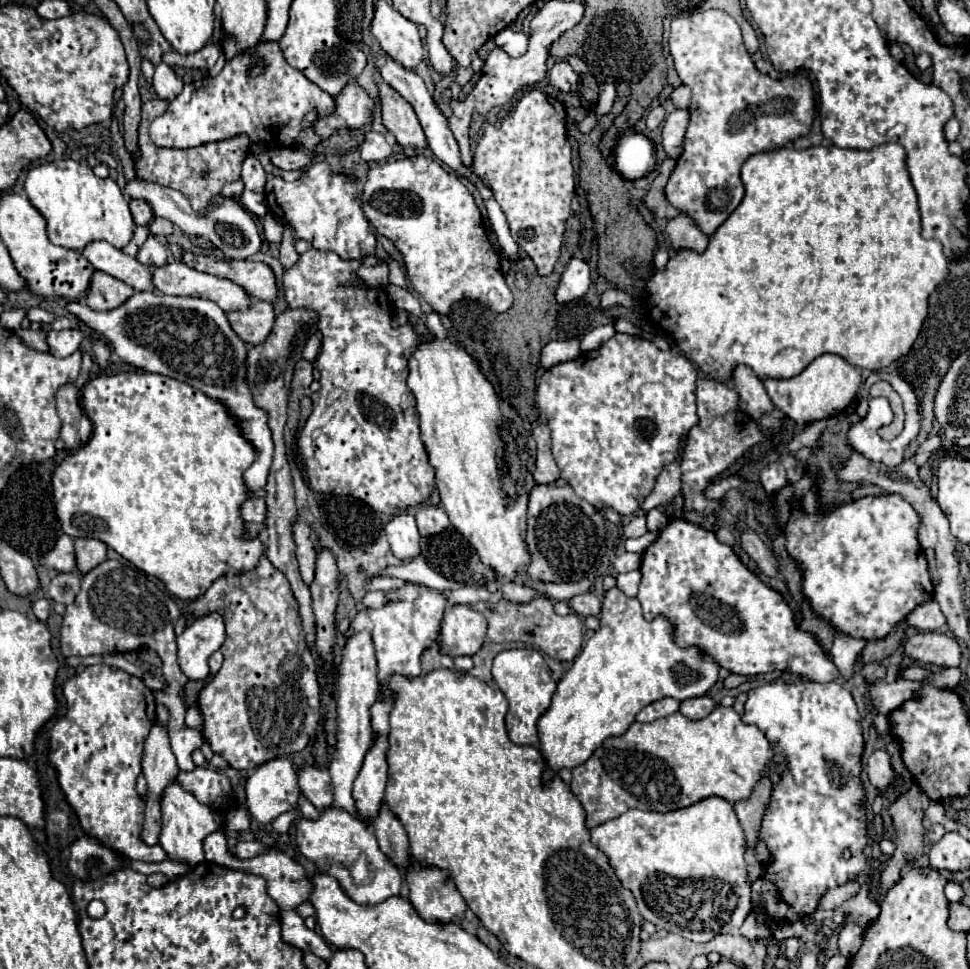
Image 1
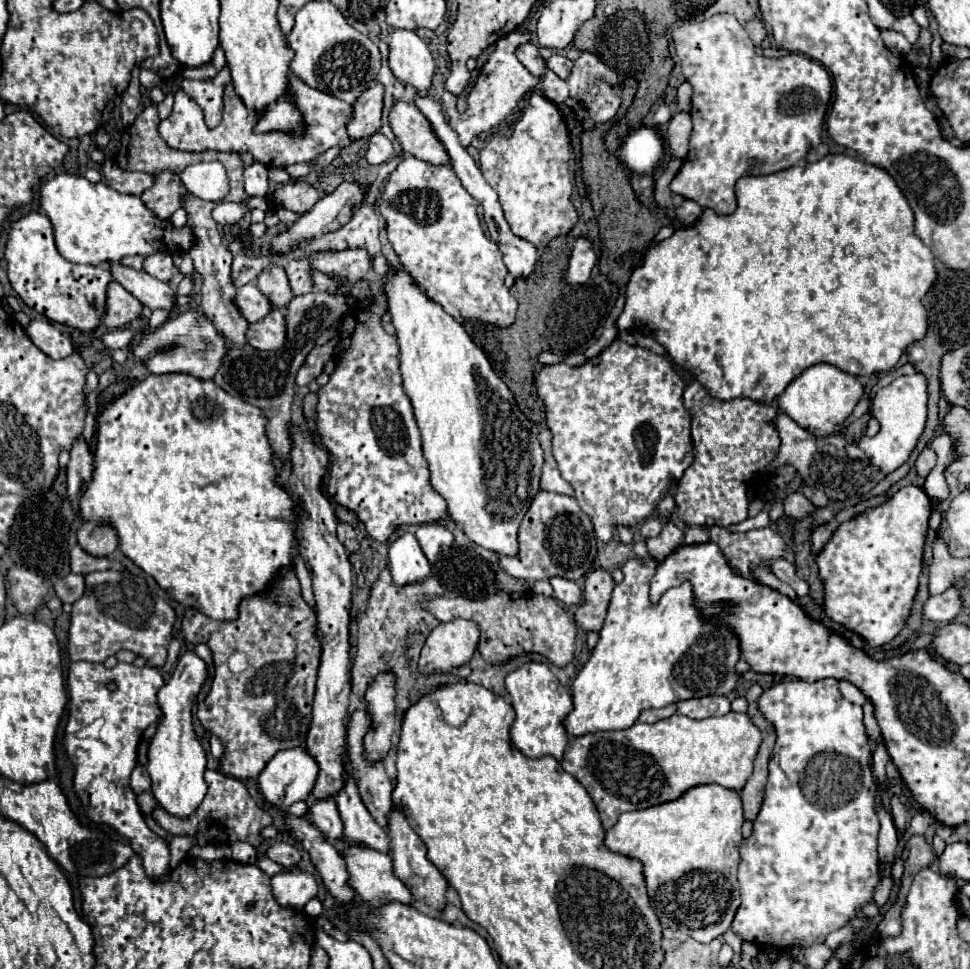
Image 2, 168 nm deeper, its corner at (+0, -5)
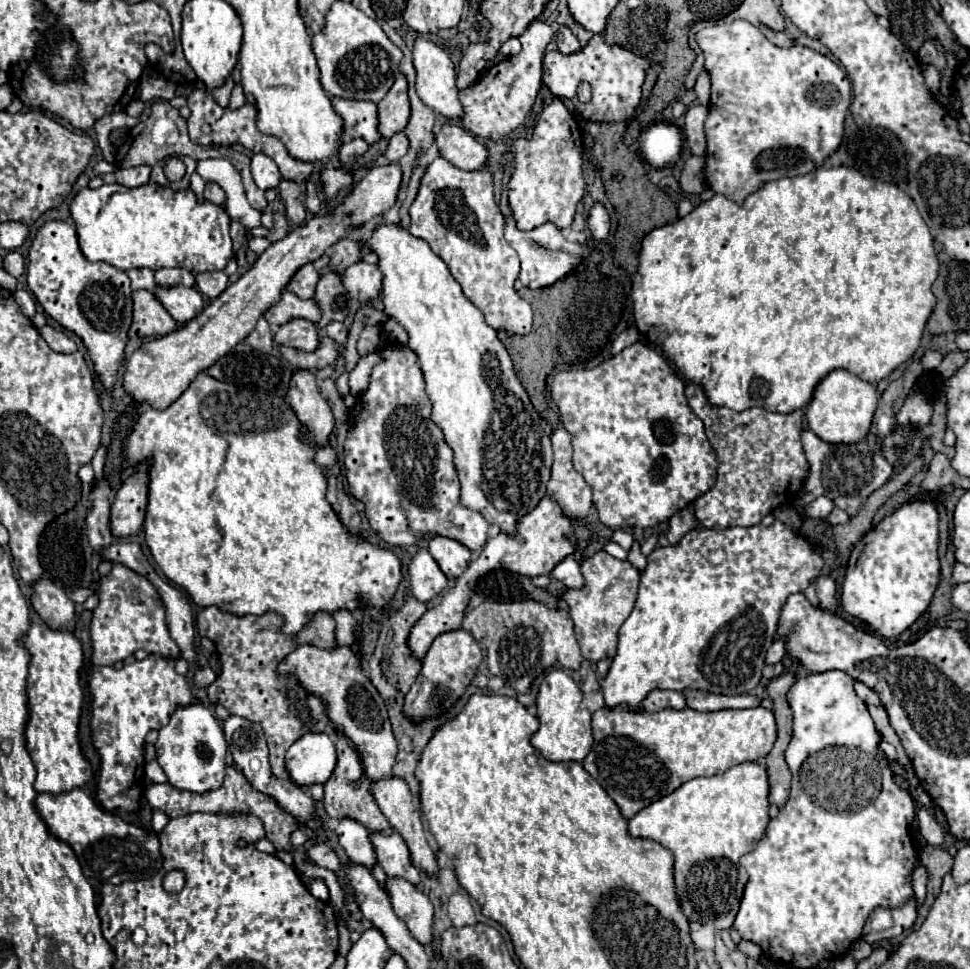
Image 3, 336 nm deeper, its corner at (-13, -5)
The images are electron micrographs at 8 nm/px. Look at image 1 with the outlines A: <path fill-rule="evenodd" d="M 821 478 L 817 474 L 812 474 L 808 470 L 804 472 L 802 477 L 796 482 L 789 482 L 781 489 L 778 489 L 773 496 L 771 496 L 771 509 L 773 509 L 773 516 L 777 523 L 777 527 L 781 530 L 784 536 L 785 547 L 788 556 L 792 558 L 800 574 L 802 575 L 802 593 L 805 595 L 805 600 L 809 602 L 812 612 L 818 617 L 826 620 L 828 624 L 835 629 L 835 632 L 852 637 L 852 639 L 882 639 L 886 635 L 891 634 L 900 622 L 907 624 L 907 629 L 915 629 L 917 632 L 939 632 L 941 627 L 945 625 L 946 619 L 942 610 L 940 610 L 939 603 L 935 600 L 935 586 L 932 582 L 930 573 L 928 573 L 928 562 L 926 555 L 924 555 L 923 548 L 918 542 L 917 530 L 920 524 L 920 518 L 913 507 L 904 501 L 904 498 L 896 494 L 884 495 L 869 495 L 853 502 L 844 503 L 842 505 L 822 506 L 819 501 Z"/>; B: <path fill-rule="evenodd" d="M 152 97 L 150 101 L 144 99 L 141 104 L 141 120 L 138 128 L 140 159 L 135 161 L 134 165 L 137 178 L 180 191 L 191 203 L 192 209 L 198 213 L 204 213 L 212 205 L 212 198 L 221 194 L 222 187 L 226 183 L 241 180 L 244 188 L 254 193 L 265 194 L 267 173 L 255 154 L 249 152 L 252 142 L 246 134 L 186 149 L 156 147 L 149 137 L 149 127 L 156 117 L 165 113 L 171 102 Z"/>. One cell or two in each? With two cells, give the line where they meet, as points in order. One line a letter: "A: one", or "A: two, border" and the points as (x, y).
A: two, border (934, 599), (931, 598), (919, 604), (904, 621)
B: two, border (250, 153), (240, 165), (241, 179)

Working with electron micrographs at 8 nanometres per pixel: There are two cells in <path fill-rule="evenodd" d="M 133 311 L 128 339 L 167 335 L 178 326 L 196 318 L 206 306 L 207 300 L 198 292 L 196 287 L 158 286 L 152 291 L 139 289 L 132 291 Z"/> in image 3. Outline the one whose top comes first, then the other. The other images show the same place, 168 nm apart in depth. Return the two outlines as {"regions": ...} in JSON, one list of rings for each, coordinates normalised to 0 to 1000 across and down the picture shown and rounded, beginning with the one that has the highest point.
{"regions":[[[[163,295],[157,299],[157,303],[166,312],[176,328],[185,336],[202,328],[212,316],[213,310],[204,301],[202,296]]],[[[138,299],[136,310],[136,332],[132,350],[172,346],[185,336],[157,300]]]]}

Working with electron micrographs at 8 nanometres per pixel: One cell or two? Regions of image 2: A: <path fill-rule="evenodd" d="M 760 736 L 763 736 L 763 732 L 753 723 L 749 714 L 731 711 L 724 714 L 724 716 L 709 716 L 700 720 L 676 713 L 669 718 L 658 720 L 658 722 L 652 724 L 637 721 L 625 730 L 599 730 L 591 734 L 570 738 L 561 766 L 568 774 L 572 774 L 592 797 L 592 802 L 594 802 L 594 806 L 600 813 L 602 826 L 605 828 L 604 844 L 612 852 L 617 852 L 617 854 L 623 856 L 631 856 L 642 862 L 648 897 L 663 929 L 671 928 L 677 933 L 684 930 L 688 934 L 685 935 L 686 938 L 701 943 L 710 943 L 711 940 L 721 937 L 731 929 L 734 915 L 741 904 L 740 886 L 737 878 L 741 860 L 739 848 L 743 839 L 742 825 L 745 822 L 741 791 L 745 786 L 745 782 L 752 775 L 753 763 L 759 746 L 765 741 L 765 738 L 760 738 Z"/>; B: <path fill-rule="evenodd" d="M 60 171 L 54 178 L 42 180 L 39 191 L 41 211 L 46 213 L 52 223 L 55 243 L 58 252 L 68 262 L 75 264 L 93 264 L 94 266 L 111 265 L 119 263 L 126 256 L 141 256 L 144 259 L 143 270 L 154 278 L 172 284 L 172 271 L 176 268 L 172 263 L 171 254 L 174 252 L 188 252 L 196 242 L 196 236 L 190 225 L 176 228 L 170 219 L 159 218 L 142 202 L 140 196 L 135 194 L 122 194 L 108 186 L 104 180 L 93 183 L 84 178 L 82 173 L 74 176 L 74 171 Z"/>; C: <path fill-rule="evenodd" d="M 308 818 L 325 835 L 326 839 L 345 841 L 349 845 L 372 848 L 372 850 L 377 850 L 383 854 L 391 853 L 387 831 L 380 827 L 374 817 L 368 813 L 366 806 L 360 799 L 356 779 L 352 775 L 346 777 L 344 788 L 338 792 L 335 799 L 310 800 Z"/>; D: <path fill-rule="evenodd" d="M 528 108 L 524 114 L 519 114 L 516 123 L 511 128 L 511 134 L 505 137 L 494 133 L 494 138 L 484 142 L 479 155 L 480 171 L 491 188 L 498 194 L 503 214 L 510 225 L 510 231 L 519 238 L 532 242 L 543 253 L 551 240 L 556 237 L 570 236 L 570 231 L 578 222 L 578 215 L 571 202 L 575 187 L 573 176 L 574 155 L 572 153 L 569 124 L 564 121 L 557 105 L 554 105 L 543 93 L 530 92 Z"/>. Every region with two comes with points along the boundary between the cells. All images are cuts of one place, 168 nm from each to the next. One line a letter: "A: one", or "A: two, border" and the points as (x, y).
A: two, border (740, 791), (715, 782), (698, 783), (673, 799), (624, 811), (605, 830)
B: two, border (170, 255), (166, 251), (160, 251), (150, 254), (145, 259)
C: two, border (335, 799), (337, 812), (343, 824), (343, 840)
D: one

